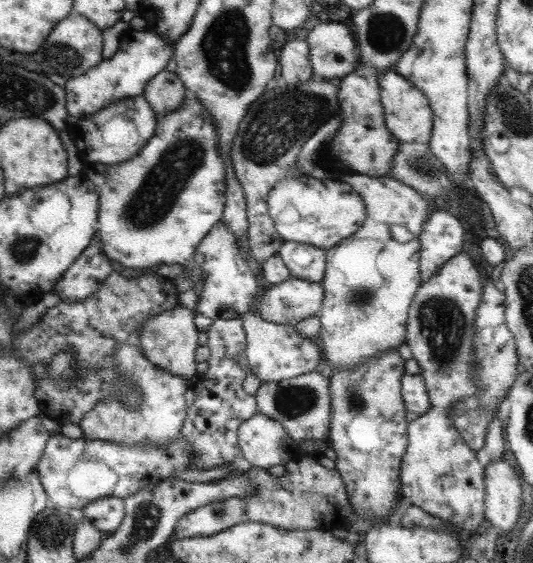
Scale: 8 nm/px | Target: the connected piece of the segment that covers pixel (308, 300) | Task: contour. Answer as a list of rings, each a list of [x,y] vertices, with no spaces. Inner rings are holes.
[[[291,276],[280,284],[270,285],[253,310],[268,322],[294,327],[301,320],[317,315],[323,298],[324,289],[320,282]]]

